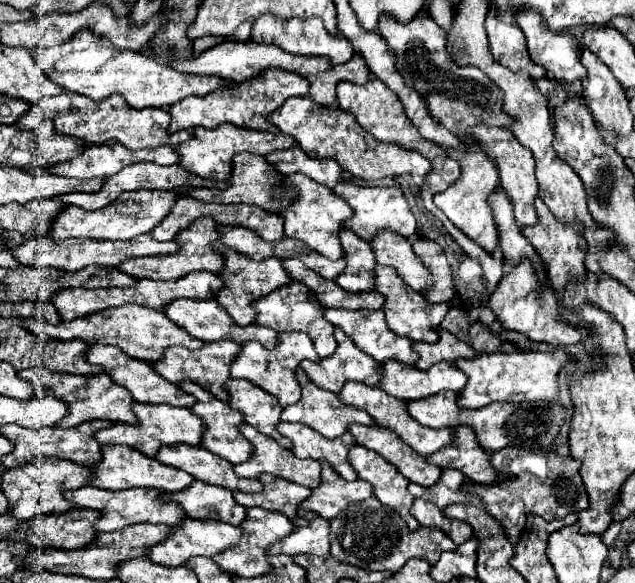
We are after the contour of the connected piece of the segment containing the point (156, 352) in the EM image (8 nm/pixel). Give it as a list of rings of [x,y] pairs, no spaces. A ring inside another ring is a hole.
[[[125,304],[125,308],[105,308],[105,312],[93,312],[89,316],[71,320],[71,322],[59,322],[49,324],[43,318],[21,318],[21,326],[31,330],[37,336],[51,336],[57,340],[83,340],[85,344],[109,344],[121,348],[127,356],[155,362],[161,358],[163,350],[169,346],[183,346],[183,348],[201,348],[203,342],[187,336],[183,328],[173,324],[165,318],[163,312],[153,312],[153,308],[137,308],[137,304]]]

